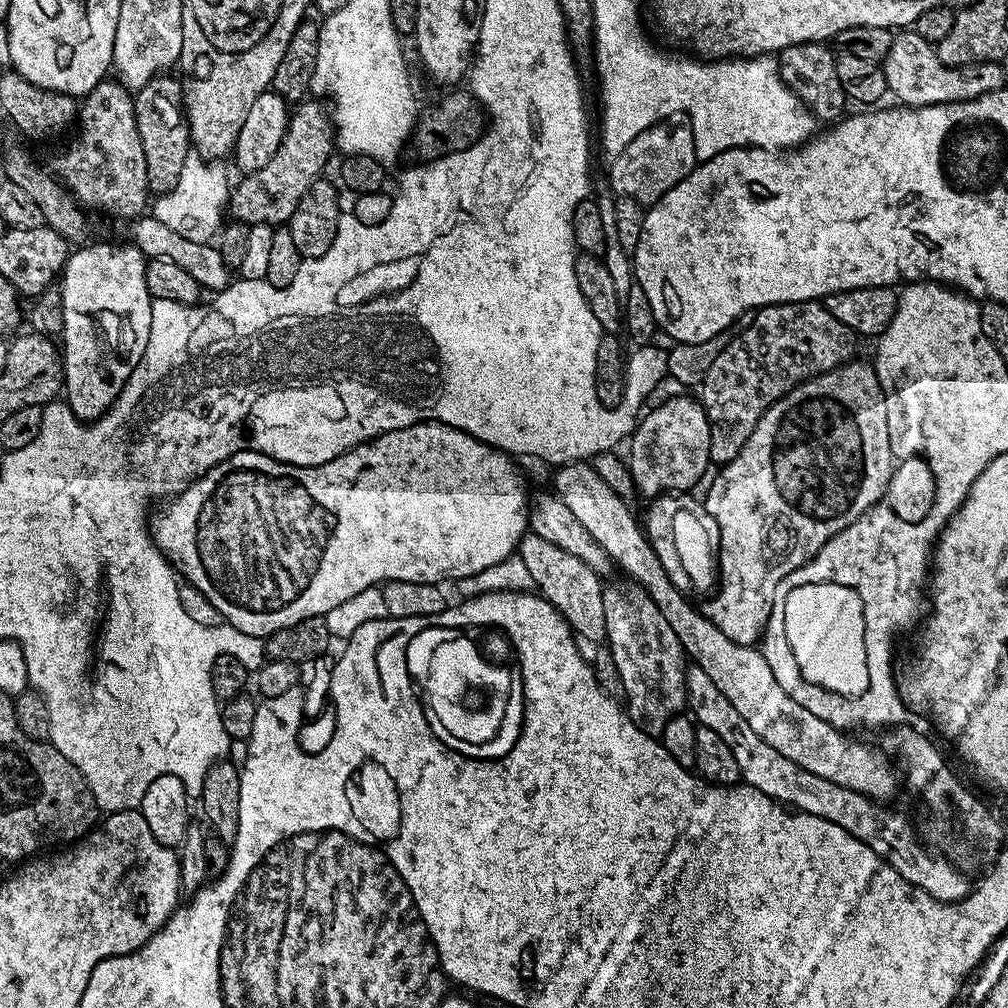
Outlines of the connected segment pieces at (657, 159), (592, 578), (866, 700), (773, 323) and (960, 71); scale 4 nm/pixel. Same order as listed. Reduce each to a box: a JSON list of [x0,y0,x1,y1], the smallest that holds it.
[[608,122,696,206],[518,534,606,641],[760,582,910,730],[702,298,858,466],[882,30,1006,108]]

